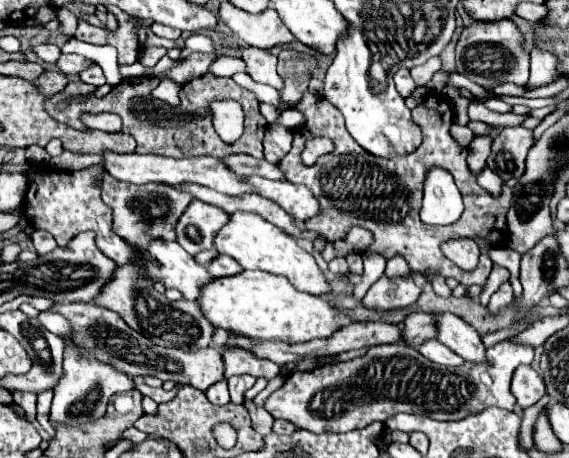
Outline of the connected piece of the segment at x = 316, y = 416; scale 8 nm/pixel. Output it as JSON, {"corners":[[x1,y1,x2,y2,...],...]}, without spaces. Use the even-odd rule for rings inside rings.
{"corners":[[509,341,497,343,487,349,487,361,485,365,473,365,465,361,461,367,447,369,443,365,435,365,427,361,417,349,405,345,405,343,389,343,389,345,377,345,367,351,365,357,335,363,335,365,321,365,311,371,293,371,285,379,283,387,279,387,271,397,265,401,265,409,279,419,291,421,297,429,307,429,313,433,333,431,333,433,347,433,359,427,369,425,371,421,387,421,395,413,415,413,415,415,427,415,437,421,459,421,469,415,481,413,487,407,501,407,507,411,515,409,515,397,509,389,513,371,533,361,533,347,515,345]]}

